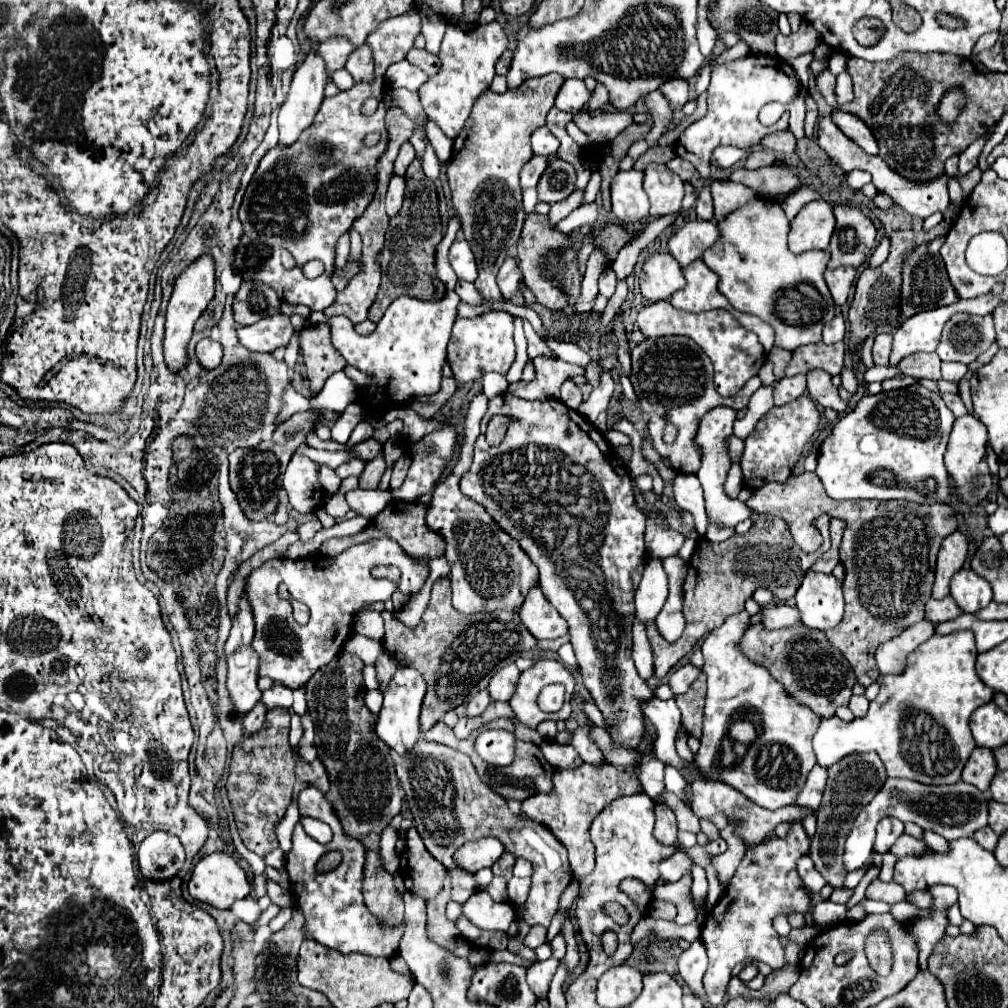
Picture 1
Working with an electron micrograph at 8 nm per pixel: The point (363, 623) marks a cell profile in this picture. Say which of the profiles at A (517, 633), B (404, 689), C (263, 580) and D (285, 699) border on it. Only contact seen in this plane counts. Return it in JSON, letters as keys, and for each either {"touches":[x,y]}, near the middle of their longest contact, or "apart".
{"A":{"touches":[383,625]},"B":"apart","C":{"touches":[352,623]},"D":"apart"}

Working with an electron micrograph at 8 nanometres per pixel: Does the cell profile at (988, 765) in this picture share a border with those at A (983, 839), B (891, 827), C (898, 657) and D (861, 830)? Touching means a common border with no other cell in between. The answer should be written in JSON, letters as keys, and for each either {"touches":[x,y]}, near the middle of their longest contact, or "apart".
{"A":"apart","B":"apart","C":"apart","D":{"touches":[974,786]}}

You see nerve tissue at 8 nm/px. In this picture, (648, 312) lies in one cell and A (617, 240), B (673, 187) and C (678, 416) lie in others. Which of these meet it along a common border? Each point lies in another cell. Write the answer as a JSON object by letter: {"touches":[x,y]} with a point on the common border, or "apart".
{"A":"apart","B":"apart","C":{"touches":[708,358]}}

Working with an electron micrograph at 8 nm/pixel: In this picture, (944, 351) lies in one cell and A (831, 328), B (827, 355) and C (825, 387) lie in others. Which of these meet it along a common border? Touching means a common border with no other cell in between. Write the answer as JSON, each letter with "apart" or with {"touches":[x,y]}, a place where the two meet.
{"A":"apart","B":"apart","C":"apart"}

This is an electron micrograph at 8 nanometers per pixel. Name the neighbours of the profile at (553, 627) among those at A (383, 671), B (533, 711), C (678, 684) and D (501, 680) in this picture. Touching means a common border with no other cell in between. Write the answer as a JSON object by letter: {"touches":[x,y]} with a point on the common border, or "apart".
{"A":"apart","B":"apart","C":"apart","D":"apart"}

